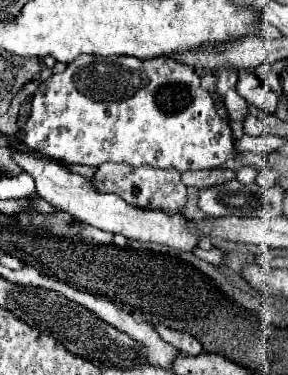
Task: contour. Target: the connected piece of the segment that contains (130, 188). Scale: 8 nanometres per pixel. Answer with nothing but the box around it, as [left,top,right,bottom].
[90,163,186,215]

